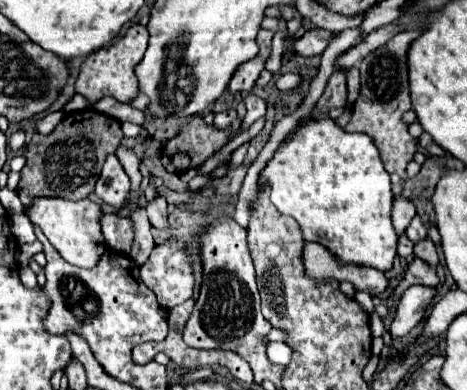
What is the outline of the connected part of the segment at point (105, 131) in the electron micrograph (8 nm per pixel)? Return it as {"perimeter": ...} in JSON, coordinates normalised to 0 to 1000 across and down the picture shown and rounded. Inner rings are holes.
{"perimeter":[[[188,277],[188,297],[180,287],[146,292],[107,349],[73,344],[69,364],[51,385],[60,421],[43,441],[47,462],[39,472],[39,497],[47,523],[64,533],[86,503],[141,513],[176,513],[193,503],[227,400],[248,390],[261,354],[266,344],[257,333],[257,313],[197,277]]]}

